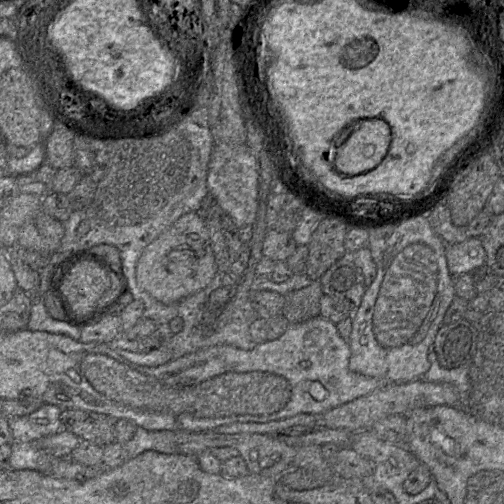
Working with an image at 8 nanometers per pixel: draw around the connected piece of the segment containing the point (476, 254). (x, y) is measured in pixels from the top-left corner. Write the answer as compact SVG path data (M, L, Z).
M469 237L467 240L446 244L446 261L452 276L472 273L486 263L486 254L480 237Z

